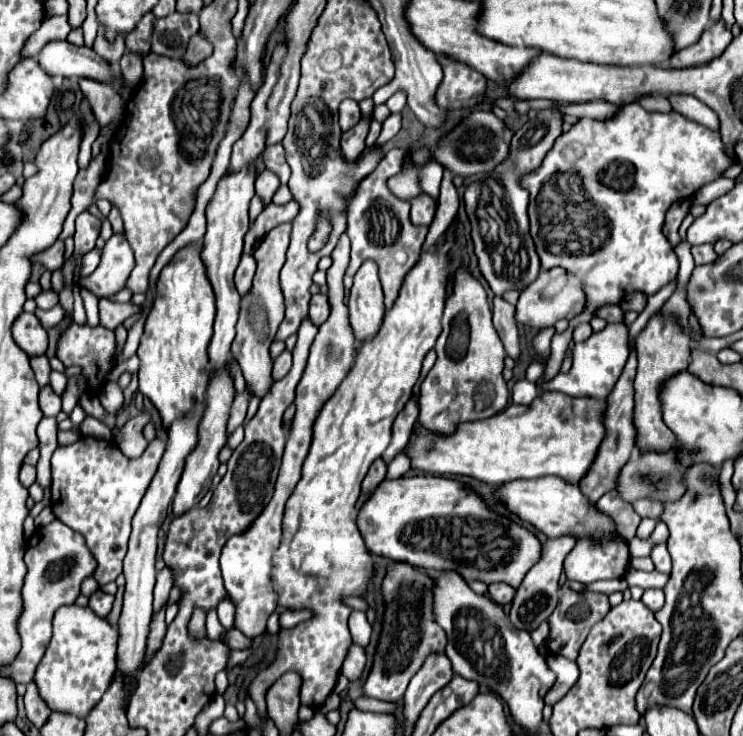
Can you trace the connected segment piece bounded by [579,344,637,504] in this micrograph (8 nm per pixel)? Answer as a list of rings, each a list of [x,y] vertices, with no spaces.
[[[631,344],[627,364],[625,364],[615,388],[607,396],[607,412],[605,412],[607,436],[605,436],[605,442],[601,444],[601,448],[597,452],[597,460],[593,462],[593,468],[589,470],[589,476],[585,476],[585,480],[581,480],[581,484],[579,484],[579,488],[585,492],[585,496],[589,496],[589,500],[593,500],[593,504],[605,492],[617,488],[617,478],[621,474],[621,468],[625,466],[625,462],[629,460],[629,456],[635,448],[635,430],[633,430],[633,378],[635,378],[635,368],[637,368],[637,354],[635,354],[635,344]]]

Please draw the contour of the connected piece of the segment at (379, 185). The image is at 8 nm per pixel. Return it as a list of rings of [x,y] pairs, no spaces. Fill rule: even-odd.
[[[393,148],[387,152],[387,156],[381,160],[381,164],[361,180],[361,192],[353,198],[353,208],[349,208],[347,218],[347,234],[351,238],[351,264],[347,272],[355,272],[361,262],[375,260],[379,266],[379,278],[385,292],[385,310],[393,306],[393,302],[399,296],[399,290],[403,286],[403,280],[407,272],[417,264],[421,256],[421,246],[427,236],[427,226],[417,228],[409,224],[409,202],[397,200],[389,188],[385,188],[385,180],[399,172],[401,160],[405,156],[405,150]]]

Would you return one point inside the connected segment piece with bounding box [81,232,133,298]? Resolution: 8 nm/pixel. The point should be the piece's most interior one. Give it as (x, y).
(117, 261)

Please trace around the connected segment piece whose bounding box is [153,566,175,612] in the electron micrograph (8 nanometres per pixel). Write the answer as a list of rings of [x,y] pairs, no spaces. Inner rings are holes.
[[[165,566],[161,572],[157,572],[157,584],[155,584],[155,602],[153,602],[153,610],[157,612],[157,608],[161,608],[173,588],[173,572],[169,566]]]

